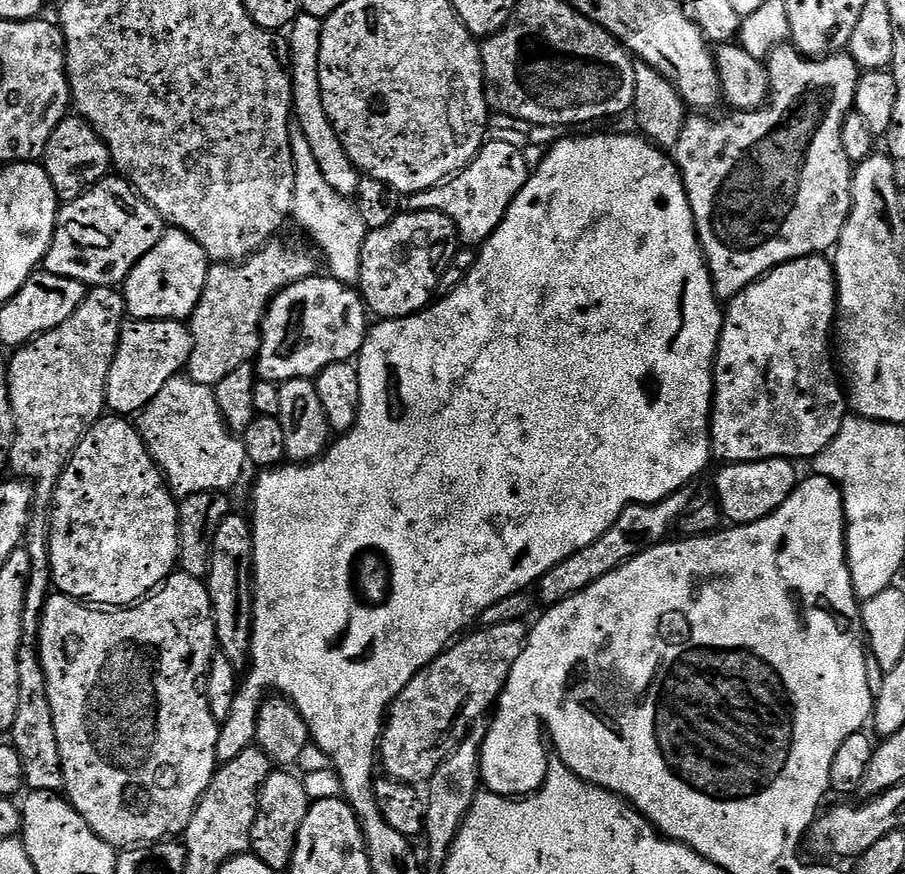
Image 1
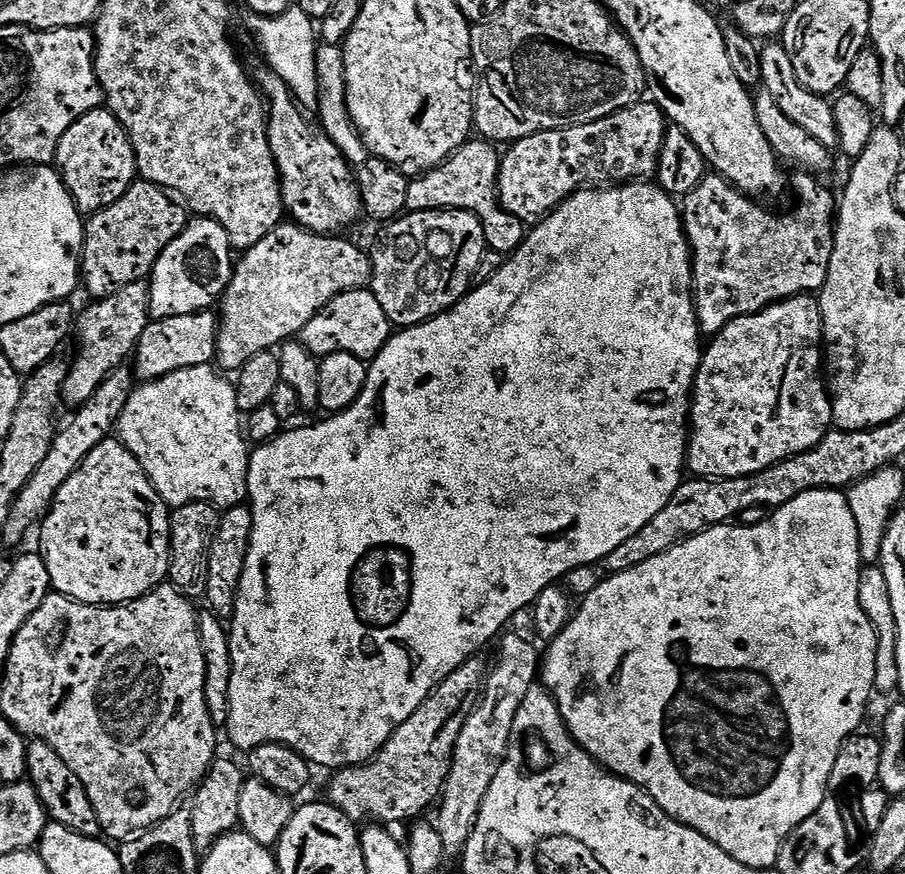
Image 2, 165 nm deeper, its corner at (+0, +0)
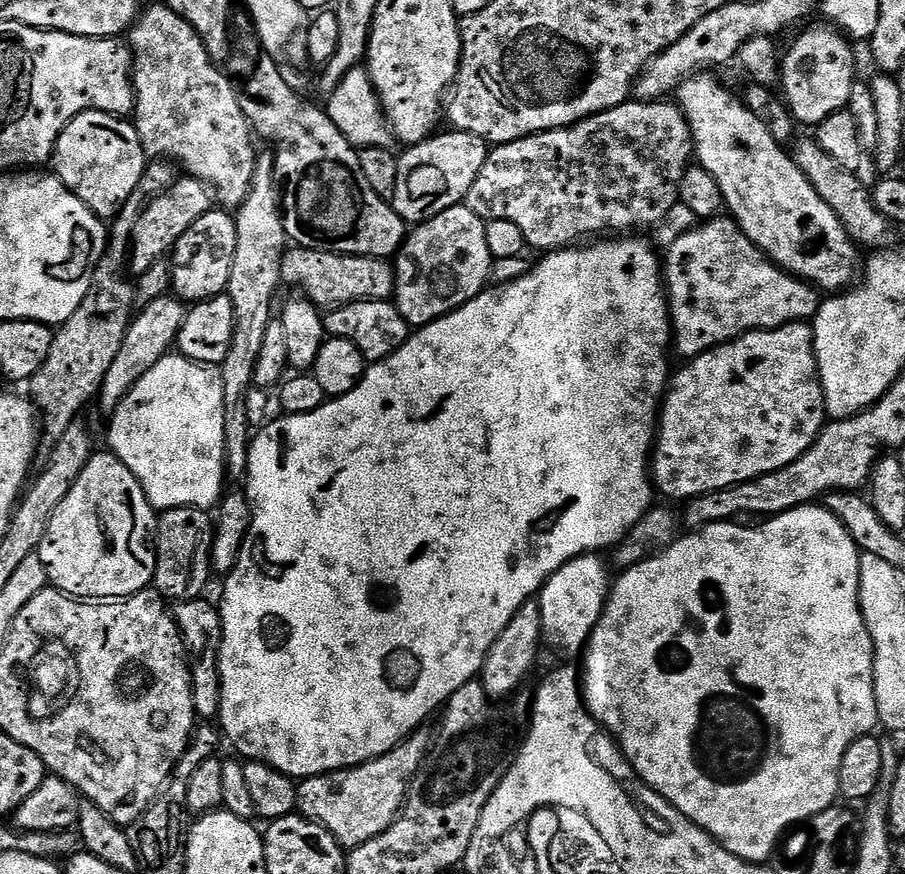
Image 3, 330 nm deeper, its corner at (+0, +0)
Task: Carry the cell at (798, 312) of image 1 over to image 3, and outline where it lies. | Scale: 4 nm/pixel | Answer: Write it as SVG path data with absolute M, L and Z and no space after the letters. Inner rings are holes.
M807 323L783 324L780 328L746 332L737 340L728 344L719 344L701 356L691 357L680 373L673 375L670 387L658 412L658 435L654 441L654 451L650 457L650 476L655 487L664 496L684 496L695 498L706 496L723 488L732 488L735 484L744 484L747 480L757 480L765 472L773 472L790 462L794 462L816 441L816 435L824 429L826 413L824 411L824 391L820 385L820 373L816 370L816 347L812 345L812 329Z

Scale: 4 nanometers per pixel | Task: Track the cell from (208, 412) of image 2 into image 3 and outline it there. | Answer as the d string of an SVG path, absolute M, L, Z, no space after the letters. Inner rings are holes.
M179 354L164 356L154 370L146 370L142 378L128 392L128 397L111 413L112 425L108 428L108 444L112 455L117 456L138 478L146 498L153 508L203 508L212 510L225 495L224 471L224 387L220 369L207 364L197 364Z

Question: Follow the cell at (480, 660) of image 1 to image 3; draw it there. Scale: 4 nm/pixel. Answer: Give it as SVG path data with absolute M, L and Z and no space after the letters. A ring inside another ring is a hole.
M417 730L412 735L407 736L404 740L400 741L398 746L394 746L386 754L382 754L378 758L368 760L364 764L357 764L355 766L349 766L339 769L334 772L324 772L321 776L306 776L303 777L296 785L296 812L301 816L305 816L307 820L314 820L316 823L321 824L326 830L330 830L330 834L334 834L334 838L340 843L341 848L345 850L351 850L362 846L366 842L370 842L374 838L378 838L390 825L396 821L397 816L400 815L401 810L404 809L404 800L408 796L408 787L412 784L412 779L420 773L420 768L424 764L424 757L428 754L430 747L430 736L424 733L424 730Z

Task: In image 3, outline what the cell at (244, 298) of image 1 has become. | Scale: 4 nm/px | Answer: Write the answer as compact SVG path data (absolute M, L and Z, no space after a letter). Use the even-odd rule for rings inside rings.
M292 246L284 253L280 264L281 281L293 280L304 287L303 295L320 310L340 308L343 304L352 304L356 300L388 300L396 291L396 274L393 265L387 259L375 256L341 256L338 252L314 252L299 246Z

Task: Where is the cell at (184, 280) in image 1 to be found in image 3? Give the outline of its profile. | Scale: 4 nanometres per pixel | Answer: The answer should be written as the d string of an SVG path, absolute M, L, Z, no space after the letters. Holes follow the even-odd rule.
M213 210L198 218L198 222L194 222L194 226L182 234L170 256L175 295L188 302L210 300L213 296L221 295L228 286L230 266L234 262L237 246L236 222L227 211Z

